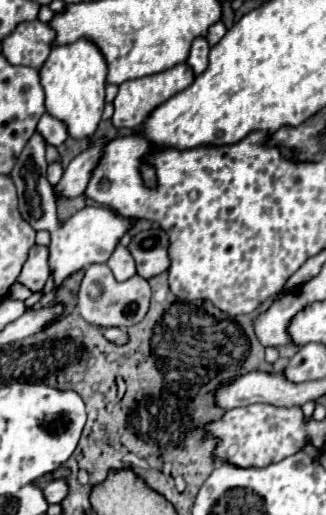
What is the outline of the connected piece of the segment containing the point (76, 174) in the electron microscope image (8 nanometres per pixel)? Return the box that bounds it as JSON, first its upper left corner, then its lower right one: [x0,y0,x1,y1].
[54,138,108,198]

